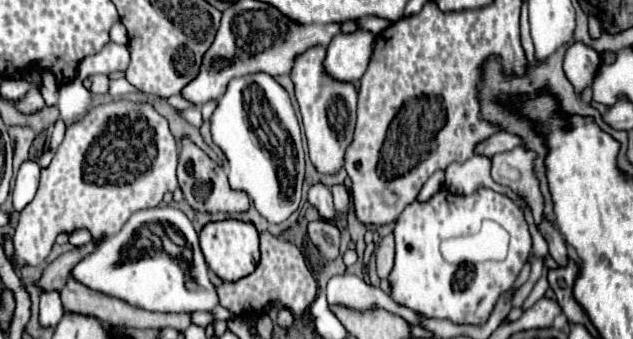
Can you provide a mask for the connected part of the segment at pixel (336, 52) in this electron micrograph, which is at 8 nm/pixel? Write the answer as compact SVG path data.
M367 30L337 34L325 48L323 72L339 82L359 82L367 70L375 36Z

